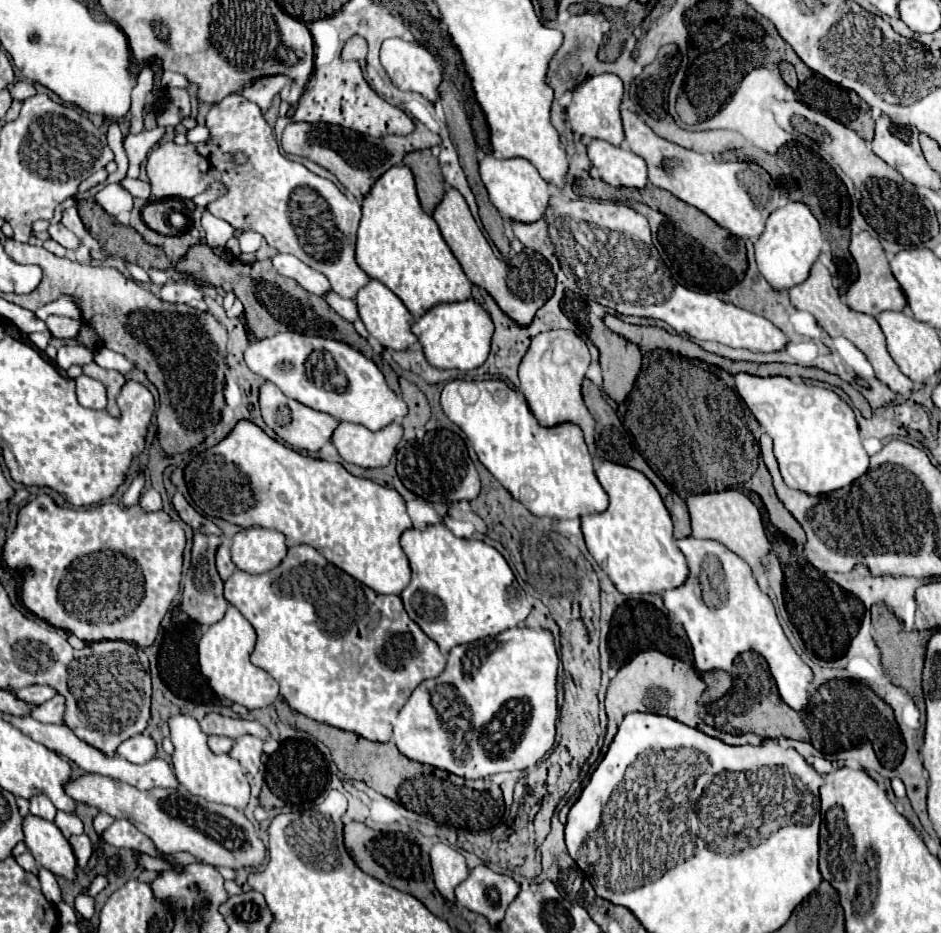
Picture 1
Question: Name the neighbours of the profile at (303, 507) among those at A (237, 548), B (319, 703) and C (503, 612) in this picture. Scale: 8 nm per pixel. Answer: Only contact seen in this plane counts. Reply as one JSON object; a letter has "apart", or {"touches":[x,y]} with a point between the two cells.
{"A":{"touches":[270,528]},"B":{"touches":[342,569]},"C":{"touches":[406,558]}}

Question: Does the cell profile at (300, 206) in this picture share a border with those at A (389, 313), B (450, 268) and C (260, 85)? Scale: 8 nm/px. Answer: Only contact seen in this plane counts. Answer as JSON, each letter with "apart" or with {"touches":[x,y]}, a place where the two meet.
{"A":{"touches":[361,288]},"B":{"touches":[355,245]},"C":{"touches":[251,101]}}

